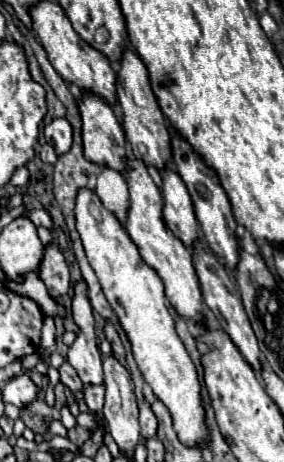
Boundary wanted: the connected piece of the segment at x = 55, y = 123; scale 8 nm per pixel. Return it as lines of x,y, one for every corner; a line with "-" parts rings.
54,117
44,127
44,135
58,155
64,155
64,151
68,151
68,147
72,145
72,127
66,117

